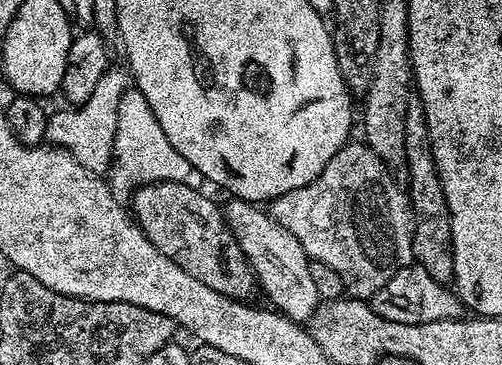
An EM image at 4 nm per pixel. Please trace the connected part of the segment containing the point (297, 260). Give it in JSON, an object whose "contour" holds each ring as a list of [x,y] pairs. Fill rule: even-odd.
{"contour":[[[237,199],[227,202],[224,205],[226,221],[238,240],[240,251],[244,251],[257,286],[261,292],[262,289],[266,292],[267,299],[271,301],[269,304],[292,321],[309,322],[320,308],[320,298],[308,271],[311,260],[300,247],[300,239],[296,239],[288,227],[280,227],[280,223],[276,223],[265,208]]]}

